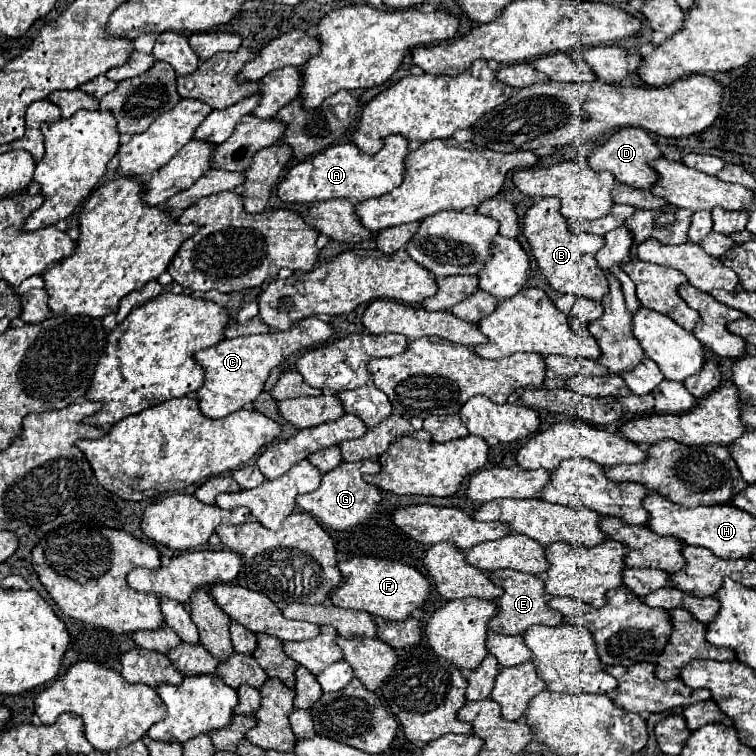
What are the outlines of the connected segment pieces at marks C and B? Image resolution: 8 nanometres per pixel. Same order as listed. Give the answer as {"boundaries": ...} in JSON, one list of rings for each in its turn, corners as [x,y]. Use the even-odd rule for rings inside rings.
{"boundaries":[[[[304,318],[296,322],[286,332],[268,332],[256,336],[240,336],[232,340],[222,340],[216,346],[200,350],[194,360],[204,370],[204,384],[196,392],[198,408],[208,418],[222,418],[230,412],[244,408],[254,402],[262,392],[262,386],[272,368],[282,364],[290,354],[312,348],[316,344],[324,344],[332,336],[332,326],[318,318]]],[[[540,198],[528,208],[522,232],[530,244],[530,252],[552,290],[560,294],[584,296],[590,300],[602,300],[602,296],[608,292],[608,280],[598,268],[594,254],[604,246],[604,238],[584,232],[574,234],[564,216],[558,214],[558,204],[558,198]]]]}

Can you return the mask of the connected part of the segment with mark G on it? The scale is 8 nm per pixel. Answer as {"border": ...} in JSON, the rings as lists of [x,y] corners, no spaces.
{"border":[[[372,460],[342,462],[332,472],[326,472],[322,476],[320,488],[316,488],[310,494],[298,494],[296,504],[304,512],[318,518],[324,526],[330,526],[334,530],[346,530],[346,528],[358,526],[358,524],[366,522],[376,512],[376,508],[378,508],[378,504],[382,500],[380,488],[364,482],[364,478],[362,478],[364,474],[378,474],[378,470],[380,470],[380,464],[372,462]]]}

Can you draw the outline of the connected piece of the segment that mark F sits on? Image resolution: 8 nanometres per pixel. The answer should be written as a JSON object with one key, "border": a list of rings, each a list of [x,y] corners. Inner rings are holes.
{"border":[[[356,556],[340,562],[338,568],[344,582],[340,588],[332,590],[328,598],[332,600],[332,604],[340,608],[364,610],[384,620],[402,620],[410,616],[416,608],[420,608],[430,594],[428,578],[422,576],[416,568],[396,560]]]}

